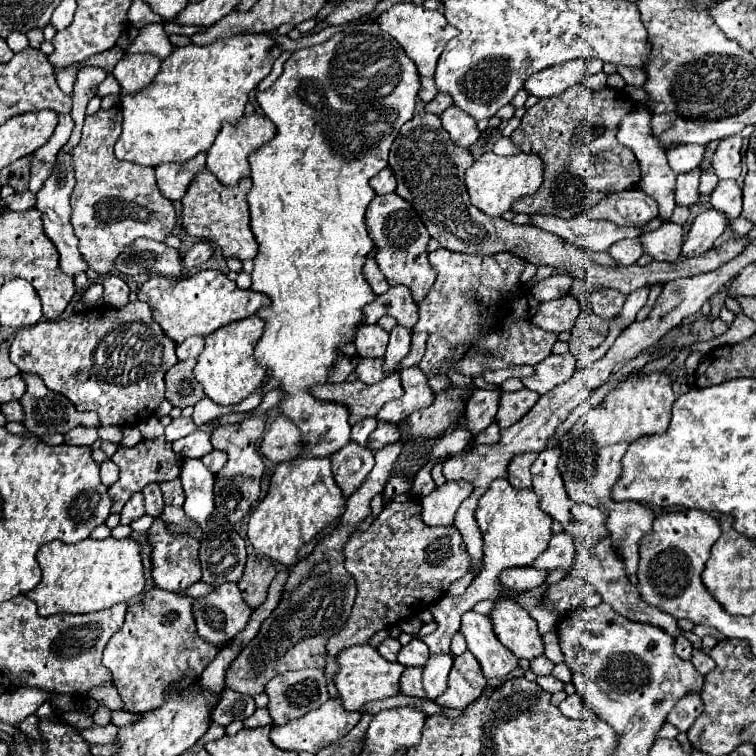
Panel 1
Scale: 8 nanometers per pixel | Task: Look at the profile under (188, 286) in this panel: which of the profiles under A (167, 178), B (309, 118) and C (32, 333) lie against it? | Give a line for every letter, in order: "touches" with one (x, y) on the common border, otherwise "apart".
A: apart
B: touches (264, 295)
C: touches (156, 322)

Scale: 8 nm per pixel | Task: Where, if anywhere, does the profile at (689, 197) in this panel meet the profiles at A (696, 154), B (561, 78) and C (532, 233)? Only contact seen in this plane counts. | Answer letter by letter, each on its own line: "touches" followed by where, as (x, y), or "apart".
A: touches (688, 172)
B: apart
C: apart

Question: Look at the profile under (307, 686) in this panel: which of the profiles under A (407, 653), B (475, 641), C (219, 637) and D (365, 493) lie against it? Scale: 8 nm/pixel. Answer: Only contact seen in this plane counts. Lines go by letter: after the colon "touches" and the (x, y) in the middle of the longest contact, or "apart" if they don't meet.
A: apart
B: apart
C: apart
D: touches (291, 670)

